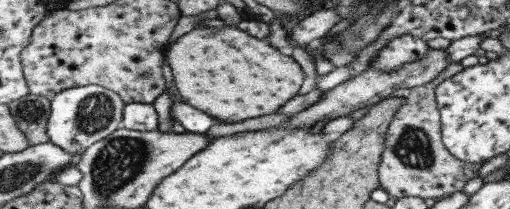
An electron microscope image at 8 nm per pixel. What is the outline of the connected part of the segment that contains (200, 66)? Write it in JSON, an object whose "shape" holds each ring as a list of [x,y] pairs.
{"shape":[[[231,27],[193,28],[169,44],[164,56],[179,97],[223,125],[275,113],[298,95],[304,79],[300,65],[291,57]]]}

